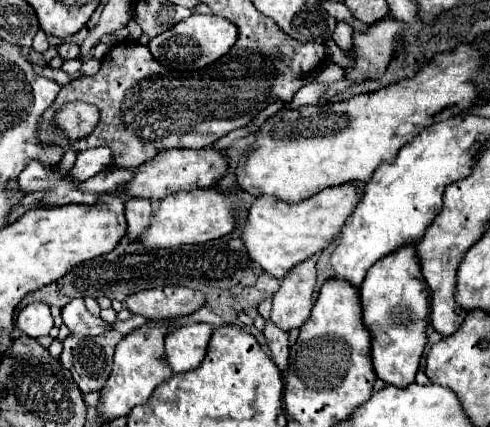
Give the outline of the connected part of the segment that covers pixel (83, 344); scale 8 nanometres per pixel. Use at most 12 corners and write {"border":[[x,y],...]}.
{"border":[[69,333],[61,365],[81,393],[101,391],[123,335]]}

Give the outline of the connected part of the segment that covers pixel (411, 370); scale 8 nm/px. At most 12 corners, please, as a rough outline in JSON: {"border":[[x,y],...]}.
{"border":[[415,245],[381,257],[363,281],[373,367],[415,381],[429,289]]}

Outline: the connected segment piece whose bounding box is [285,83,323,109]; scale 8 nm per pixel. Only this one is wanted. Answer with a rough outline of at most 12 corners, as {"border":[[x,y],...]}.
{"border":[[321,83],[303,85],[285,109],[313,105],[323,95]]}

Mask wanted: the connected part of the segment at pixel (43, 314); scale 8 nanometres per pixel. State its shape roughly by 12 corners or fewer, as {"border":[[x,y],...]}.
{"border":[[31,303],[15,325],[29,337],[49,335],[53,317],[49,305]]}

